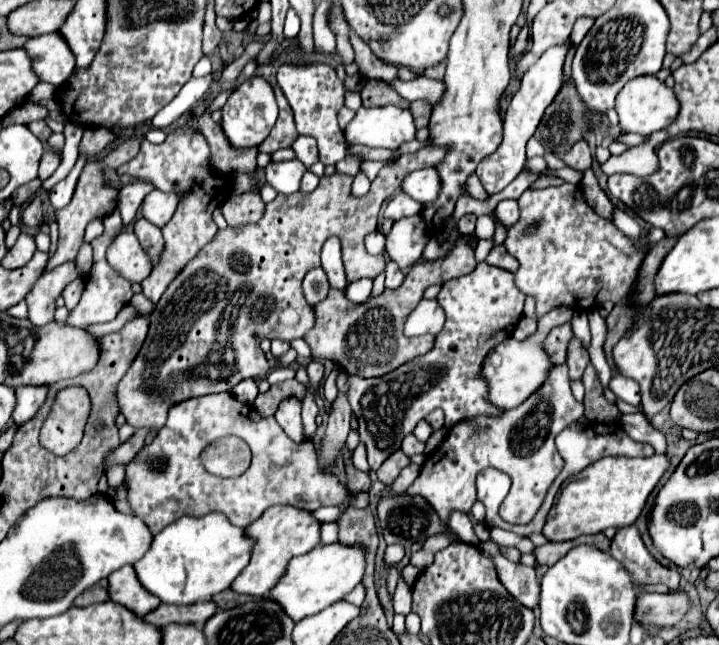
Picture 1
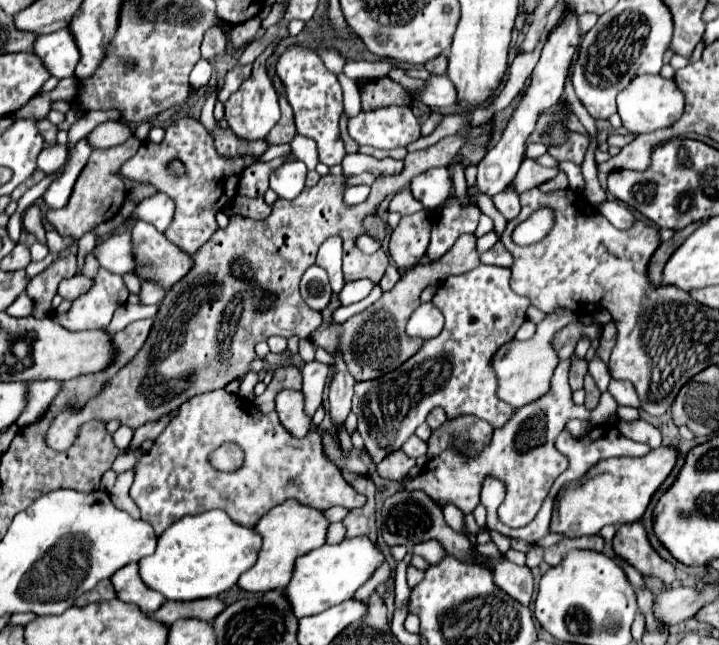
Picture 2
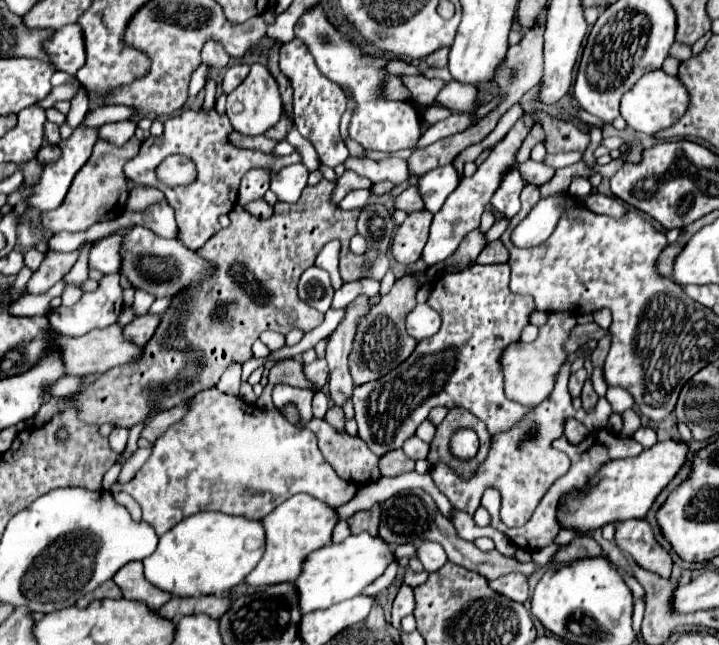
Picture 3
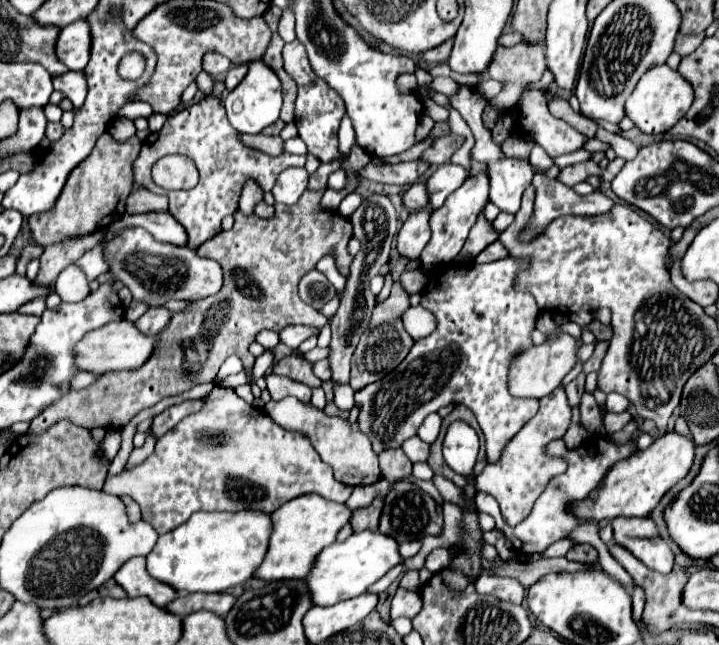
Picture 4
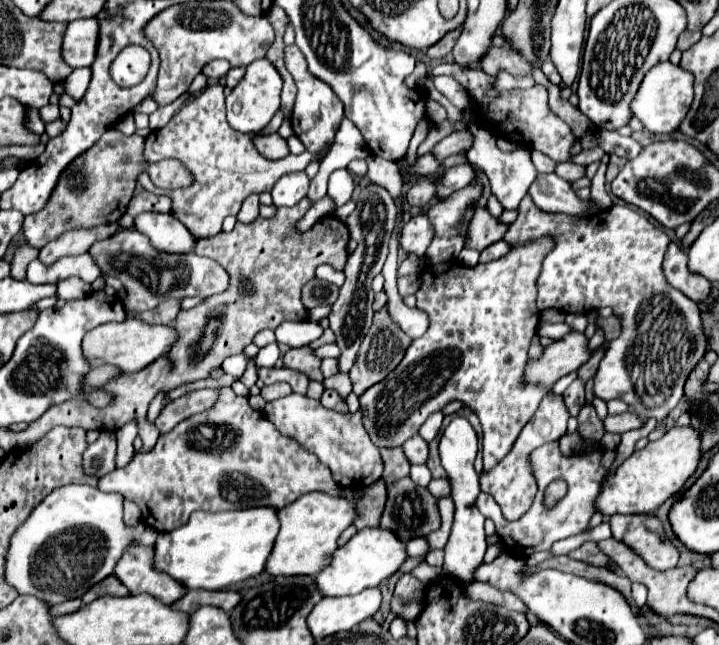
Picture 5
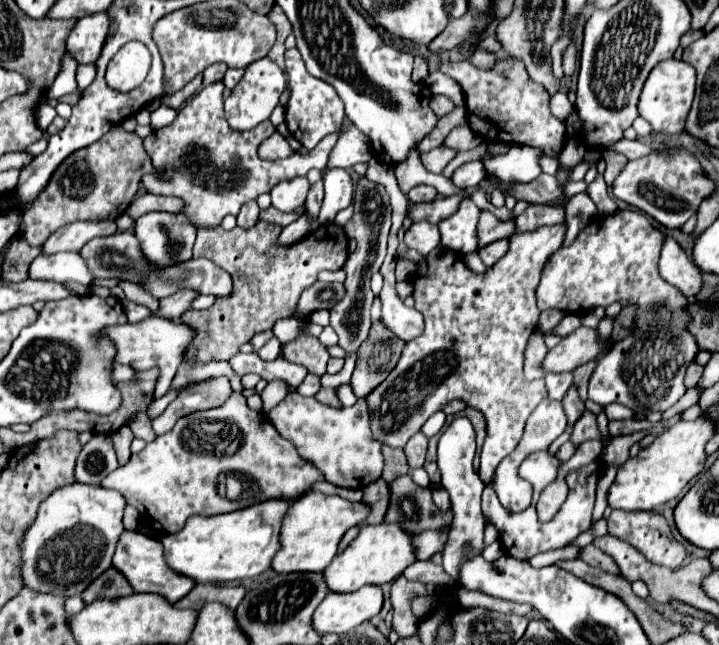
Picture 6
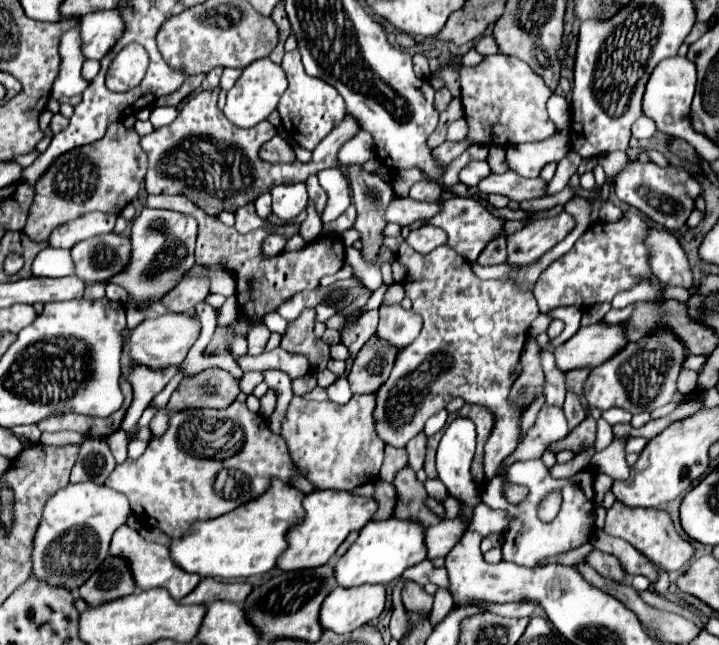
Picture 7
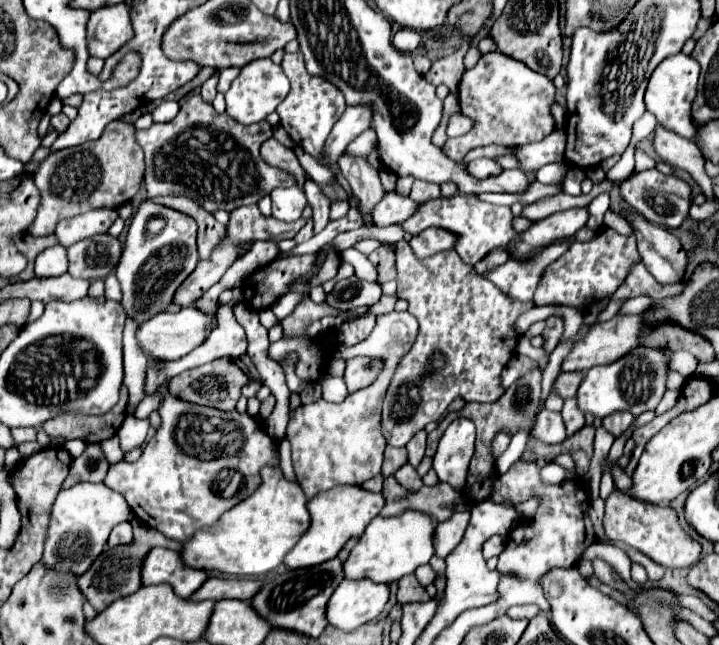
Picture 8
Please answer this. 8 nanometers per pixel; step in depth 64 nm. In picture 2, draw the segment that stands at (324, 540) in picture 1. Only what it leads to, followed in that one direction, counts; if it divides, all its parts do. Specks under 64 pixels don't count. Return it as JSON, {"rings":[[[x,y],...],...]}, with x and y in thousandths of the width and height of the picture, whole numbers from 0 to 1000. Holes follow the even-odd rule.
{"rings":[[[459,812],[456,828],[453,828],[453,840],[456,843],[470,843],[476,834],[478,834],[478,816],[476,812]]]}

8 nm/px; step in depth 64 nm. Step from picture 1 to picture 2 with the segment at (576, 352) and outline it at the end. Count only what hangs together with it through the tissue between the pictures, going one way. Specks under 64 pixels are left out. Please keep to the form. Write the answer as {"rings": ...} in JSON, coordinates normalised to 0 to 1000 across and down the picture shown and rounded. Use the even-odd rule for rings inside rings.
{"rings":[[[796,549],[796,567],[793,567],[793,602],[796,605],[807,605],[809,602],[809,589],[818,577],[818,561],[812,555],[801,555],[801,549]]]}

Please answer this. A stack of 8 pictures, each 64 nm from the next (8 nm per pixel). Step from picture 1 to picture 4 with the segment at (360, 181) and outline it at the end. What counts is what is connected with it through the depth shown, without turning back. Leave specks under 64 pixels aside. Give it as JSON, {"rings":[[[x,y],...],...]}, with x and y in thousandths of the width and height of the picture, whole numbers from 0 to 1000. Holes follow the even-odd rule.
{"rings":[[[490,298],[490,301],[484,301],[484,304],[473,313],[470,329],[473,329],[476,335],[487,335],[501,316],[503,316],[503,304],[501,304],[498,298]]]}

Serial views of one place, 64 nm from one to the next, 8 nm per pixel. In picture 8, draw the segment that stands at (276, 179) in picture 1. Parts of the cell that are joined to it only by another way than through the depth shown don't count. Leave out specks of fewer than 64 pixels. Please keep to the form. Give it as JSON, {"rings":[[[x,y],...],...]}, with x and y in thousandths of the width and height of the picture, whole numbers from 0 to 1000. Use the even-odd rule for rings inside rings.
{"rings":[[[417,288],[378,295],[378,335],[392,344],[409,344],[420,335],[426,319],[426,301]]]}

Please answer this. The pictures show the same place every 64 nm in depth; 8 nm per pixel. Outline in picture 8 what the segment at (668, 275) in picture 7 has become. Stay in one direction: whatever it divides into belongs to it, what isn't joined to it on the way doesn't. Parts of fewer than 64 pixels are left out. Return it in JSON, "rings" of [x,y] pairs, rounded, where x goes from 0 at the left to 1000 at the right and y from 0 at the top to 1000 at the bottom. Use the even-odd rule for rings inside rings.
{"rings":[[[868,329],[868,338],[876,341],[882,350],[887,369],[887,391],[898,419],[918,440],[951,437],[954,391],[946,372],[932,357],[912,350],[887,332]]]}

